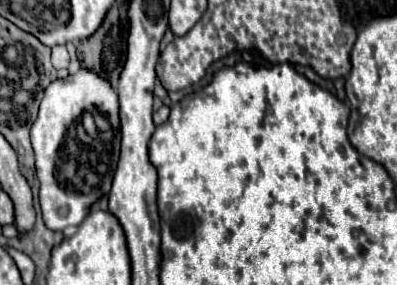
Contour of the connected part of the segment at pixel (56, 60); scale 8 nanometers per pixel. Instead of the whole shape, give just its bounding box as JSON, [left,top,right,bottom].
[51,46,69,70]

